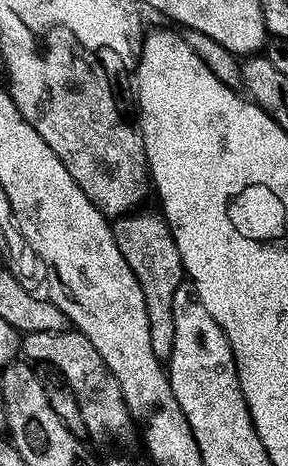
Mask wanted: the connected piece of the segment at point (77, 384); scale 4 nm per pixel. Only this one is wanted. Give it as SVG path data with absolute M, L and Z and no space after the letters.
M69 328L62 332L24 334L22 354L29 363L45 362L52 366L48 368L54 368L55 373L63 376L64 383L78 400L78 408L82 408L82 420L91 437L100 438L103 434L109 434L116 438L127 432L128 425L133 425L134 419L126 408L126 400L122 396L118 380L110 372L110 368L106 368L106 360L98 356L98 348L94 348L94 344L86 340L81 330Z

